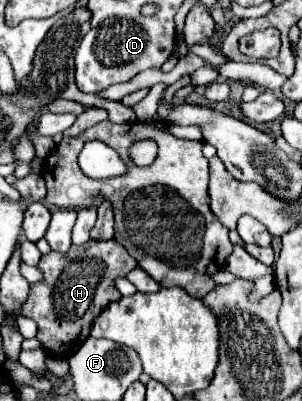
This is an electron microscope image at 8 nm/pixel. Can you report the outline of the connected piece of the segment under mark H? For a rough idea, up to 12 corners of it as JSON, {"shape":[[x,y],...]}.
{"shape":[[114,239],[50,251],[20,313],[68,357],[136,261]]}

